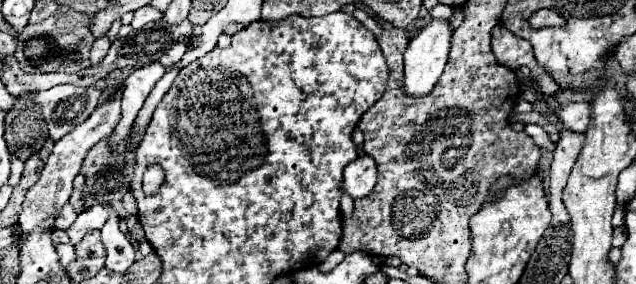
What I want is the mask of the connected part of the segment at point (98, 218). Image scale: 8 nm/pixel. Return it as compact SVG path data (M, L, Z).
M95 205L91 209L79 213L75 219L75 223L67 229L67 235L71 239L71 245L81 243L81 239L85 237L87 231L92 229L100 230L106 223L108 217L107 211L101 205Z

